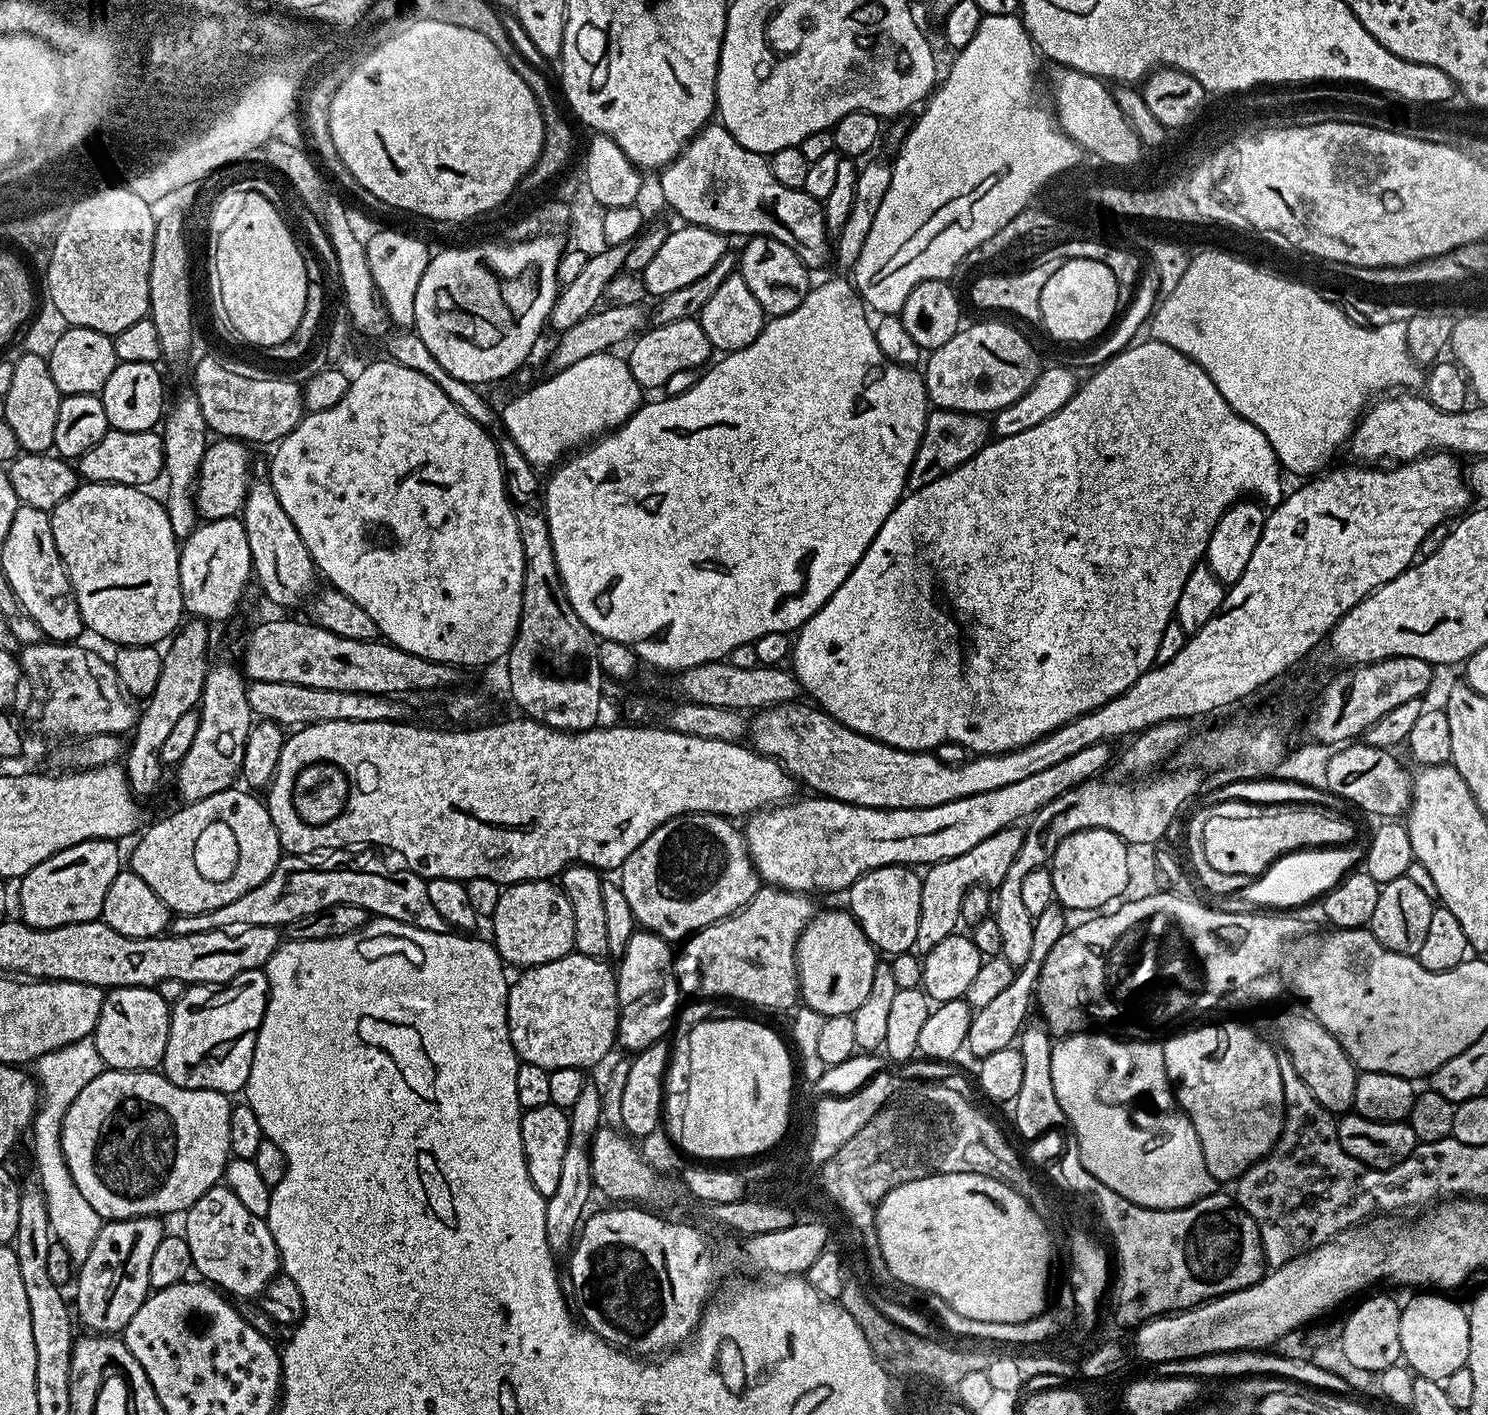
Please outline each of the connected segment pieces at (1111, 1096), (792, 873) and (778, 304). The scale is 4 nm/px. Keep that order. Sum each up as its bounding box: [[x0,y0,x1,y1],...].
[[1050,1030,1214,1208],[742,743,1112,894],[738,236,810,317]]

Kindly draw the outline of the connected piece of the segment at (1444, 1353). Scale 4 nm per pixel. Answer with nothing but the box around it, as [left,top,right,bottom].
[1398,1294,1470,1382]

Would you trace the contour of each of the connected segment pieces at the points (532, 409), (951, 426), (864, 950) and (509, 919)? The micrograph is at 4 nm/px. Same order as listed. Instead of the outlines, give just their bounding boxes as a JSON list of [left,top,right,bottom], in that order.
[[502,351,642,470],[907,408,990,490],[796,907,878,1016],[490,880,575,970]]

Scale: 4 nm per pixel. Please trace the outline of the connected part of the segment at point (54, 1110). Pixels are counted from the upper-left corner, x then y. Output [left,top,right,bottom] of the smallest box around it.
[30,1039,106,1266]

